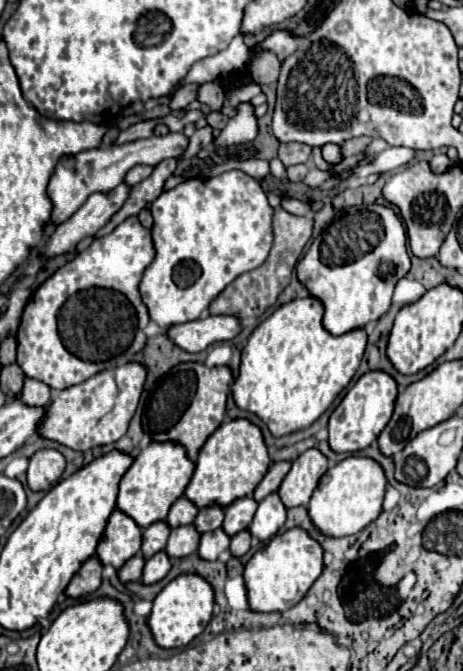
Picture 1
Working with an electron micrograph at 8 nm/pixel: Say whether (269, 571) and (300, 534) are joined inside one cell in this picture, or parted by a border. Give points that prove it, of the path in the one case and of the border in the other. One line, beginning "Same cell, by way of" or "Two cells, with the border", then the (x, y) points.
Same cell, by way of (292, 556)

